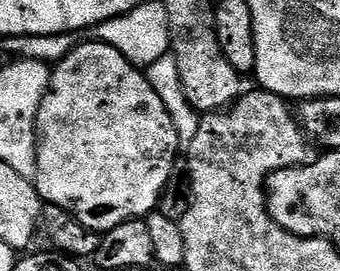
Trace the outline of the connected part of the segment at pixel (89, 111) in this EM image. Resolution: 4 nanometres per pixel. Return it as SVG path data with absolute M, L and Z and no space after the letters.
M100 42L93 44L81 44L73 48L61 61L52 65L49 73L49 89L45 92L43 102L39 106L37 115L37 179L35 181L37 192L45 204L54 204L63 210L72 212L73 217L83 226L87 226L92 232L104 234L115 230L128 220L140 220L149 215L160 205L161 192L167 186L167 178L171 178L173 163L179 158L179 149L182 147L179 138L175 134L175 122L171 122L171 114L167 114L167 106L159 99L159 94L151 90L151 82L146 78L144 71L137 68L119 50Z

